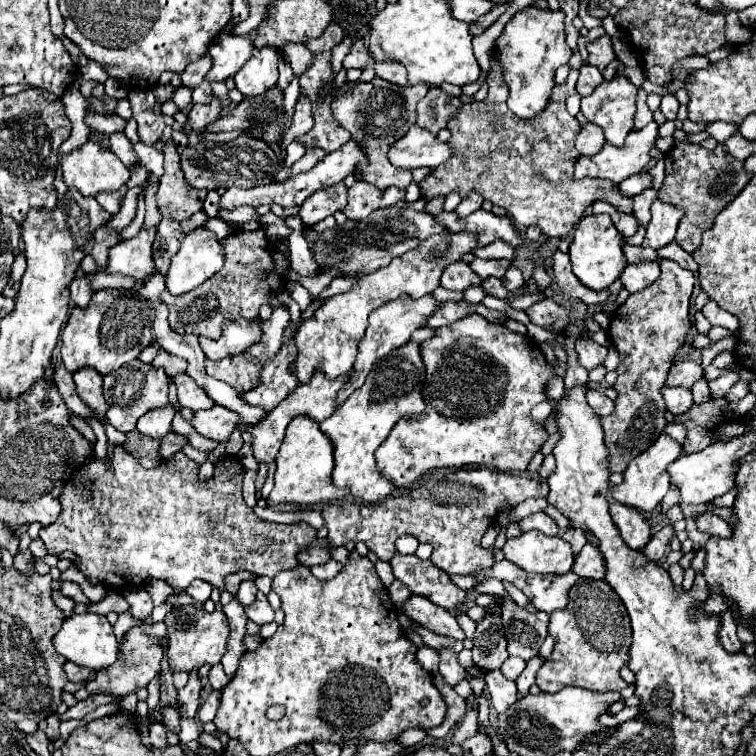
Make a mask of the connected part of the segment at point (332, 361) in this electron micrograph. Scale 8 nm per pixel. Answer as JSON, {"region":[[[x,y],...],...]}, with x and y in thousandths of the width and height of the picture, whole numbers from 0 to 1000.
{"region":[[[583,308],[589,319],[581,319],[581,313],[562,316],[552,324],[552,329],[538,332],[536,337],[525,340],[517,351],[496,356],[488,364],[480,364],[472,377],[467,377],[459,388],[440,390],[438,396],[425,403],[411,422],[406,422],[396,440],[390,443],[393,456],[393,472],[382,485],[382,493],[393,499],[393,504],[401,509],[411,501],[417,488],[425,488],[433,501],[446,501],[451,496],[459,496],[470,480],[472,470],[472,454],[480,446],[485,435],[488,414],[520,396],[528,396],[530,390],[541,390],[544,396],[557,396],[567,388],[573,388],[581,380],[581,366],[591,348],[607,345],[612,335],[620,335],[631,324],[631,313],[623,313],[623,308]]]}

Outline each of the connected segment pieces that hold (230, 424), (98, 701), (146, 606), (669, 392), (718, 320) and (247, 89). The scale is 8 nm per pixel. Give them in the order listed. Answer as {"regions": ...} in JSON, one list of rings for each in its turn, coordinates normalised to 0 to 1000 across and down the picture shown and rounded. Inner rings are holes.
{"regions":[[[[284,536],[269,546],[258,546],[255,560],[253,560],[266,575],[298,586],[303,583],[306,573],[316,562],[316,549],[306,541],[295,541],[292,536]]],[[[126,919],[126,922],[115,922],[115,925],[110,925],[110,927],[102,927],[97,935],[91,935],[91,940],[81,946],[81,954],[86,954],[86,951],[110,951],[115,943],[120,943],[120,940],[126,940],[128,935],[142,933],[142,930],[157,933],[160,925],[157,925],[157,922],[149,922],[149,919]]],[[[184,776],[184,779],[171,779],[165,784],[165,792],[171,798],[171,811],[173,816],[179,816],[181,821],[189,821],[192,816],[200,813],[200,806],[202,806],[202,795],[197,790],[197,784]]],[[[880,512],[877,515],[877,528],[882,533],[882,541],[890,546],[890,549],[898,549],[898,546],[906,546],[914,536],[917,536],[917,522],[911,515],[903,515],[903,512]]],[[[938,398],[930,406],[930,417],[938,422],[940,430],[954,430],[954,433],[962,433],[964,438],[975,438],[975,433],[978,433],[978,422],[972,417],[962,414],[959,409],[954,409],[946,398]]],[[[351,60],[348,65],[337,65],[337,75],[311,97],[311,115],[321,126],[348,126],[366,110],[366,81],[369,67],[364,62]]]]}

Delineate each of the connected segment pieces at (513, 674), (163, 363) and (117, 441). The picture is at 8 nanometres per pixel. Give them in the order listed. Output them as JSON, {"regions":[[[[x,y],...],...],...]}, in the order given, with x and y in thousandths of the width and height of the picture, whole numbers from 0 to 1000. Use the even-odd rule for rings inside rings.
{"regions":[[[[673,869],[665,880],[663,880],[663,890],[671,896],[671,898],[684,898],[689,890],[692,890],[692,885],[694,885],[694,874],[692,872],[687,872],[687,869]]],[[[210,462],[210,470],[202,475],[200,483],[216,485],[224,499],[231,499],[231,496],[237,496],[237,493],[245,493],[245,488],[247,488],[247,478],[245,478],[245,475],[231,472],[231,470],[226,470],[226,467],[216,464],[216,462]]],[[[139,561],[139,571],[143,579],[142,606],[147,607],[152,589],[161,589],[167,582],[167,574],[155,570],[147,561]]]]}

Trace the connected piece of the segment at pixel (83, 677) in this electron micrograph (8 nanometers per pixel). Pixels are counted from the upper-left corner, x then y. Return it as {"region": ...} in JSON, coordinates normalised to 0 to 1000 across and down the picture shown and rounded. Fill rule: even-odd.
{"region":[[[89,874],[89,877],[83,880],[83,888],[89,890],[89,898],[97,901],[97,903],[115,901],[115,896],[120,893],[120,885],[115,885],[115,882],[104,882],[104,880],[94,877],[94,874]]]}

